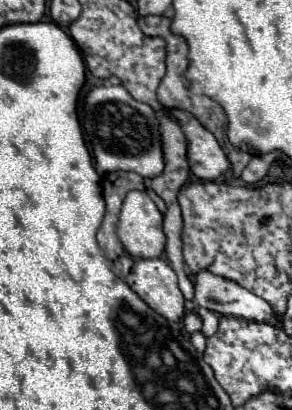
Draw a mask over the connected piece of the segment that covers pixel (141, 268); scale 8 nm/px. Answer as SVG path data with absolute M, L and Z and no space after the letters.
M160 258L136 260L126 284L168 322L184 318L184 296L178 288L176 272Z

